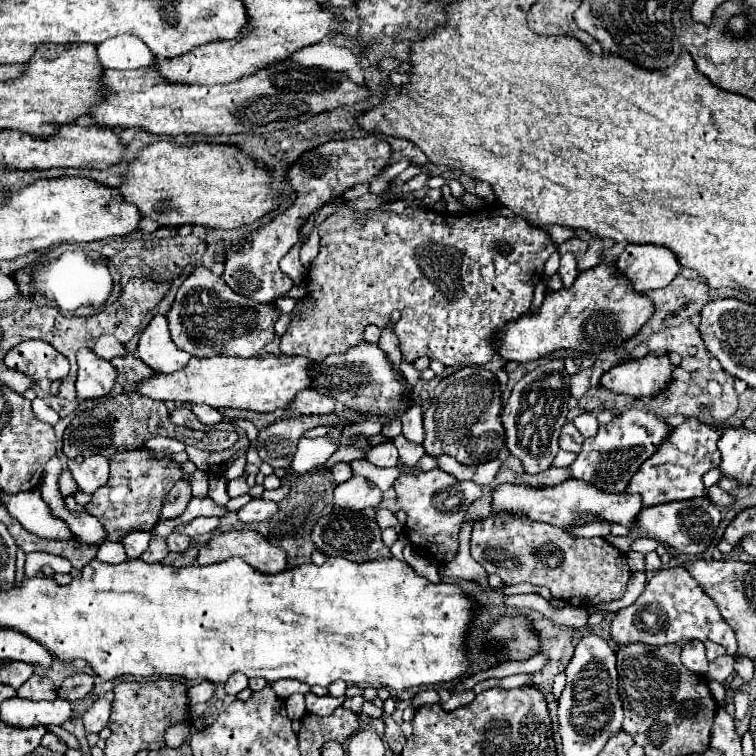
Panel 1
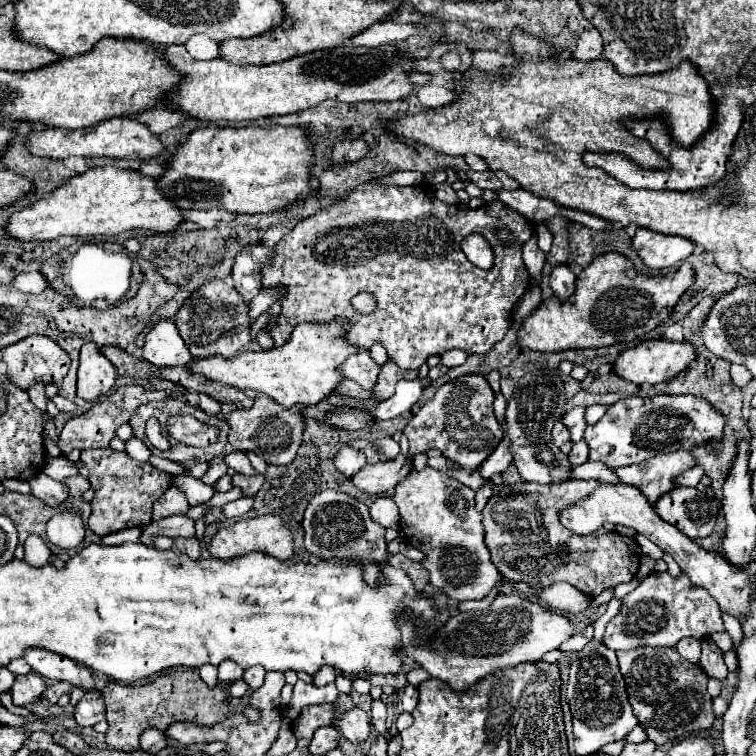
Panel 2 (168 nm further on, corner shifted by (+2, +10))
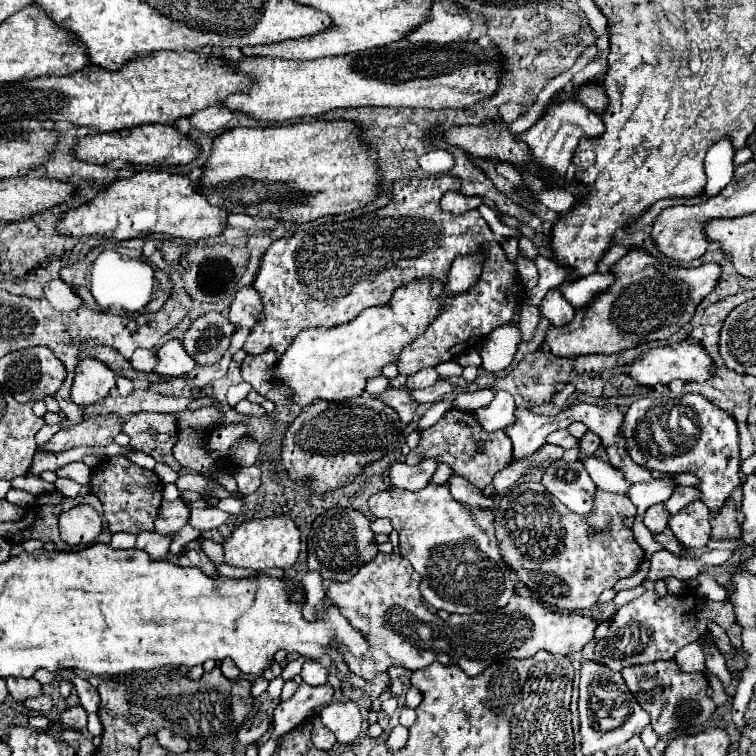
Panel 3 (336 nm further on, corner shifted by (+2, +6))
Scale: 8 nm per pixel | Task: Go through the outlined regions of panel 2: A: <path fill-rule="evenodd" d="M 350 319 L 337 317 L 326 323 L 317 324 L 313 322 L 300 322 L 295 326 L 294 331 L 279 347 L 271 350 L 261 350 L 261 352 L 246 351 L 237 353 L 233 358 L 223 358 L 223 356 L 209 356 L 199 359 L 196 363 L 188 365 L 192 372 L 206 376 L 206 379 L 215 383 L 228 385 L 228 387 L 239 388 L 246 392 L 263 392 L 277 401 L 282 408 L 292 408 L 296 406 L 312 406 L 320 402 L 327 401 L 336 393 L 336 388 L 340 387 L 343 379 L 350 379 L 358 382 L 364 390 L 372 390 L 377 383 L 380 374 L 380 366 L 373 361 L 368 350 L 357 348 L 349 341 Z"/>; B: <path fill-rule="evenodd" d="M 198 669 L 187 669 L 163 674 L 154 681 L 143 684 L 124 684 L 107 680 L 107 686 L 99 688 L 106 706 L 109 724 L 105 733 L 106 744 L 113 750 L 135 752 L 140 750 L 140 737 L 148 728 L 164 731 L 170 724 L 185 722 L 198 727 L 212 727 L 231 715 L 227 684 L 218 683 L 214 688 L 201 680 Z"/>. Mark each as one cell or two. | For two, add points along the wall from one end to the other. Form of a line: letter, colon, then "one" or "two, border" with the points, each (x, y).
A: two, border (360, 350), (354, 352), (339, 367), (345, 378)
B: one

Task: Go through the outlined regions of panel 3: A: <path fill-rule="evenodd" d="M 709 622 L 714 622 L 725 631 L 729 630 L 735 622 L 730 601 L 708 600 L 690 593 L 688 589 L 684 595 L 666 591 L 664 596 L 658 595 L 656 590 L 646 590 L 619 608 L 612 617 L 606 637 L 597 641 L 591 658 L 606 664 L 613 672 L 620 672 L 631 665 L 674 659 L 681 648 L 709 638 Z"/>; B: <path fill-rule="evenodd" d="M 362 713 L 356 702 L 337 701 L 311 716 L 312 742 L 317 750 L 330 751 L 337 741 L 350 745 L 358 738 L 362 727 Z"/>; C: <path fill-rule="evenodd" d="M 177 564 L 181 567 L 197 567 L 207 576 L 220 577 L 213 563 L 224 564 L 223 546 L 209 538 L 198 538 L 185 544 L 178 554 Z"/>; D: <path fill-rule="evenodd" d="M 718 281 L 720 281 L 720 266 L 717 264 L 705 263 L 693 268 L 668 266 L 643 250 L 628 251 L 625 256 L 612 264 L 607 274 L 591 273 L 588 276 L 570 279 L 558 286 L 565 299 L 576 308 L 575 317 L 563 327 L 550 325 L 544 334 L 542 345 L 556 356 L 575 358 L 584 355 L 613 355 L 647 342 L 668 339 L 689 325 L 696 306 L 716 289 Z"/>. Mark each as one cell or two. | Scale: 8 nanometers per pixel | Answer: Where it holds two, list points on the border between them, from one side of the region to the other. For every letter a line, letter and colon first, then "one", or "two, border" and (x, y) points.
A: one
B: two, border (318, 713), (320, 721), (337, 740)
C: two, border (199, 538), (198, 541), (202, 551), (212, 563)
D: two, border (610, 272), (613, 280), (605, 289), (576, 309)

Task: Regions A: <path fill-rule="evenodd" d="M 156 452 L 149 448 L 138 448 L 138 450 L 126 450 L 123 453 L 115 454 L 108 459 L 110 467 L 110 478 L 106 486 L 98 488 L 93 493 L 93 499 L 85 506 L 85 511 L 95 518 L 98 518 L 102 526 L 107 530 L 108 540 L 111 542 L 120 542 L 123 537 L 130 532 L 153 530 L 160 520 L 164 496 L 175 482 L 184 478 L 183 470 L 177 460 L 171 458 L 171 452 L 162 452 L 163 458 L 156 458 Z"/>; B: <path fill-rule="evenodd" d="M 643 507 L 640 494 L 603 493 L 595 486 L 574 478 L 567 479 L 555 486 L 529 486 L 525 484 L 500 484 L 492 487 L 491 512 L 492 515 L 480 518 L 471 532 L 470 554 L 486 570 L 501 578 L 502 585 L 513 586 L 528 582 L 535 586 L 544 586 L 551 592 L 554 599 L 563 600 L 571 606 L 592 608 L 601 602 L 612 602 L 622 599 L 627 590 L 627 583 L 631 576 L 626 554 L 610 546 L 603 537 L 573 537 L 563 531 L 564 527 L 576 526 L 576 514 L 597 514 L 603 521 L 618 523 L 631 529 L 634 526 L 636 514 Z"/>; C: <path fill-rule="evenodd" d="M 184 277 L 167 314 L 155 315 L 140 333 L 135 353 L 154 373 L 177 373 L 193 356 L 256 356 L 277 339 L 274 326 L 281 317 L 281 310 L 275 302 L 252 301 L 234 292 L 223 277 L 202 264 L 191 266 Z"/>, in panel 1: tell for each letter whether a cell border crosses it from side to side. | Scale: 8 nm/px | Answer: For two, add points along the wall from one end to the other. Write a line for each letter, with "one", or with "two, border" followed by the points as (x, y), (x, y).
A: one
B: two, border (492, 514), (510, 512), (517, 516), (529, 517), (532, 520), (546, 521), (562, 528)
C: two, border (166, 315), (170, 338), (178, 347), (192, 356)

